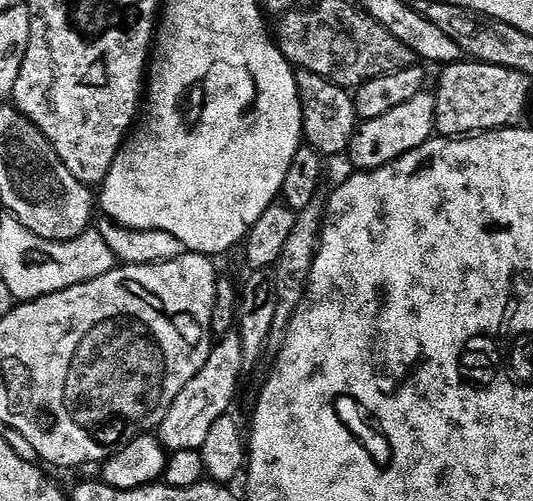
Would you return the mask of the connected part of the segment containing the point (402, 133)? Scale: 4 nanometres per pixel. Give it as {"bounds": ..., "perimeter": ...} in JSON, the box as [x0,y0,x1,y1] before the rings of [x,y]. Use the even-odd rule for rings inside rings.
{"bounds":[349,90,435,170],"perimeter":[[[424,90],[417,94],[405,106],[397,106],[397,110],[389,110],[389,114],[381,114],[381,118],[364,120],[355,129],[355,135],[349,141],[351,160],[359,170],[380,168],[400,160],[414,148],[432,139],[435,132],[435,98],[430,91]]]}

